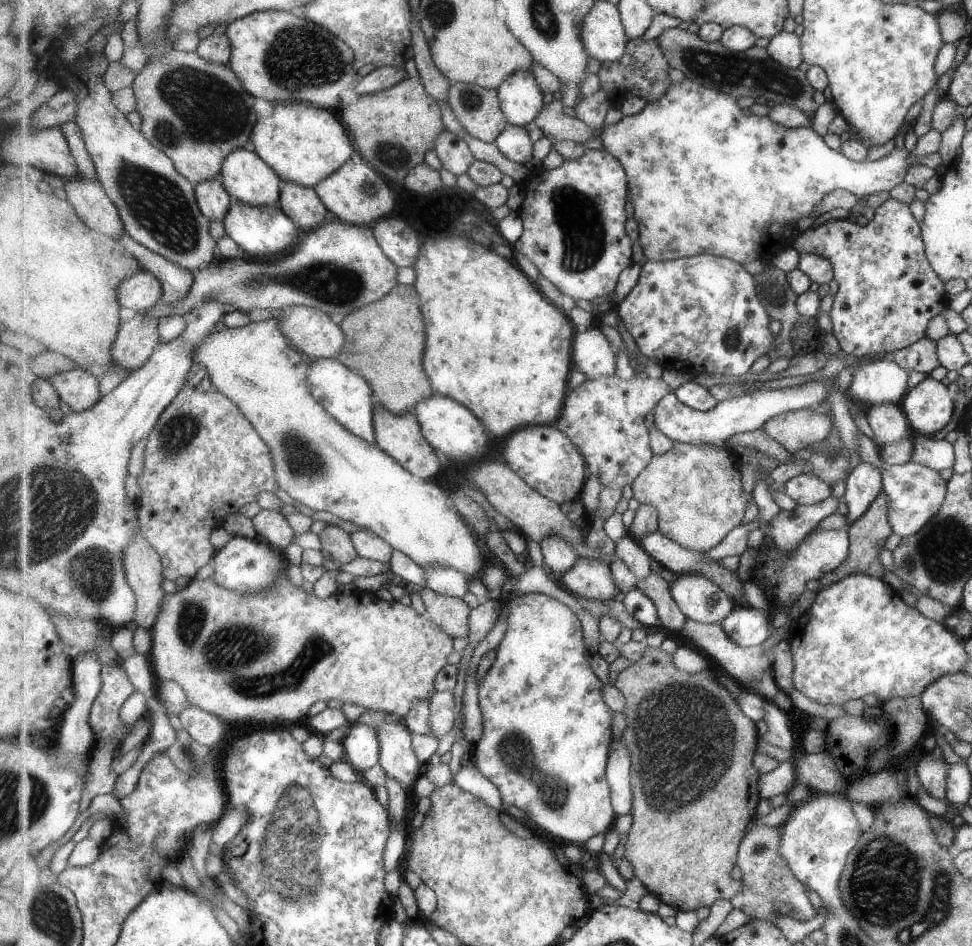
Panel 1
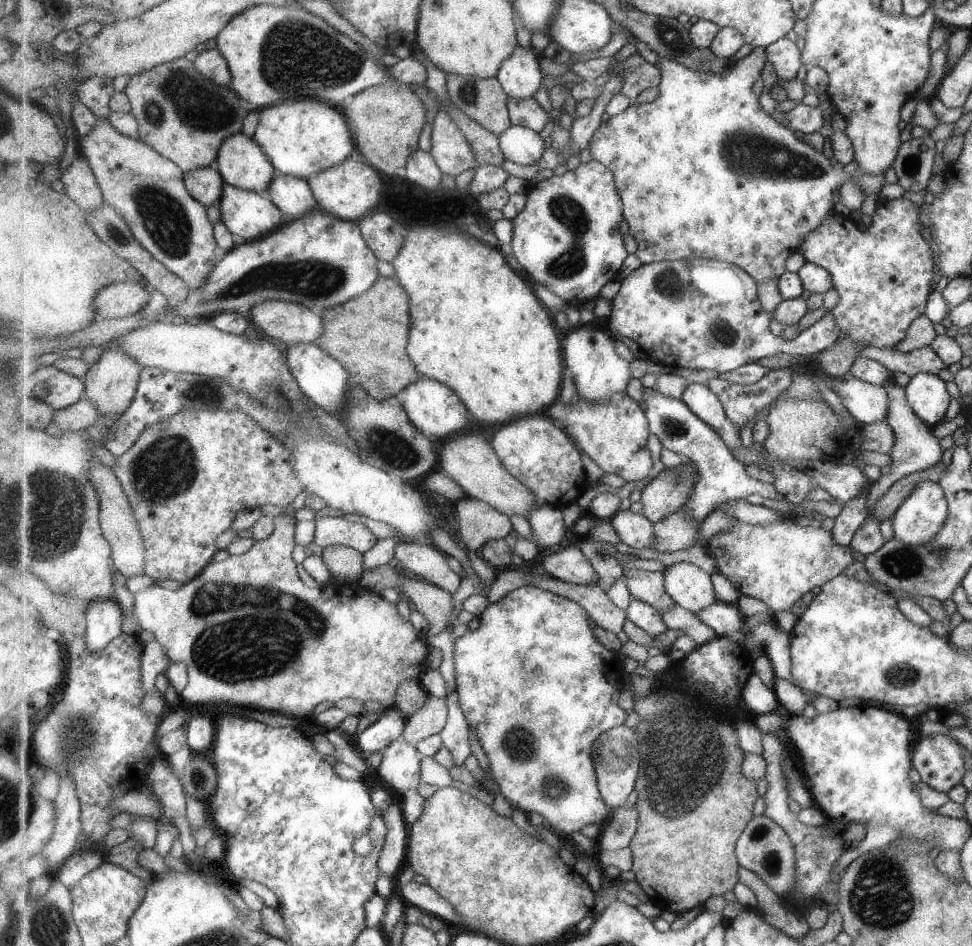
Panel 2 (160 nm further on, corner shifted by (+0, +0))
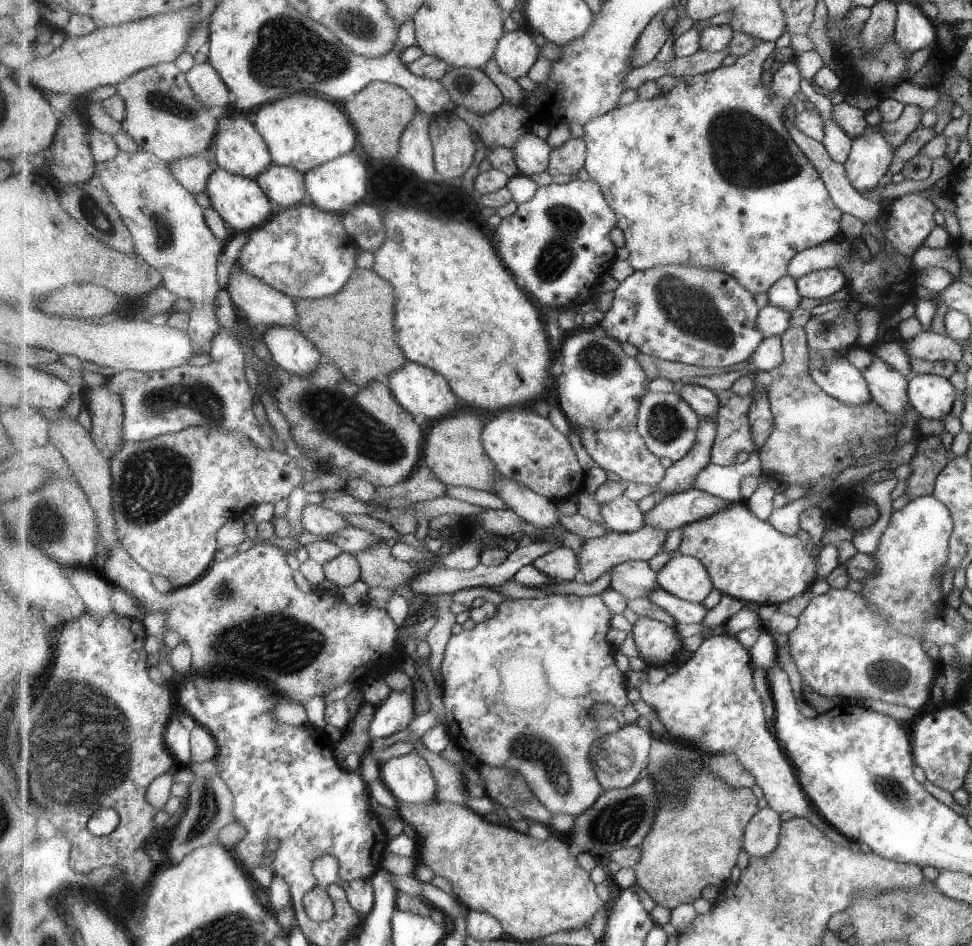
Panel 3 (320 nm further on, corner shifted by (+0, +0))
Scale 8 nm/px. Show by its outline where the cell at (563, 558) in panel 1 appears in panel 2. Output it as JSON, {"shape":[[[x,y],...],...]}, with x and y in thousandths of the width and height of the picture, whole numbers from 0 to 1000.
{"shape":[[[560,531],[557,534],[552,534],[543,545],[548,567],[555,573],[556,579],[563,584],[573,581],[584,561],[577,538]]]}

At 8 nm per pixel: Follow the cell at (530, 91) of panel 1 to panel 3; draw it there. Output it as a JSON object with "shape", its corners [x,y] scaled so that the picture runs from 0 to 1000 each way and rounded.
{"shape":[[[535,31],[520,35],[508,57],[513,72],[530,85],[543,80],[543,74],[548,72],[555,60],[556,50],[550,47],[548,38]]]}

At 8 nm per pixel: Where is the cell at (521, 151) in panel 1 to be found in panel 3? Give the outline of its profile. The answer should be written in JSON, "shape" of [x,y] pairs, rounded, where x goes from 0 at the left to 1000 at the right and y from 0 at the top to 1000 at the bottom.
{"shape":[[[544,141],[538,145],[528,159],[536,184],[549,187],[565,178],[569,156],[550,142]]]}

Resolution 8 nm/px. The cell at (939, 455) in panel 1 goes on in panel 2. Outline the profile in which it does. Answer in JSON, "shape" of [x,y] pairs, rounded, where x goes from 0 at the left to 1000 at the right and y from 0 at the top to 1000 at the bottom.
{"shape":[[[918,402],[908,403],[907,409],[912,412],[913,420],[913,436],[909,445],[917,451],[920,459],[920,468],[914,482],[917,486],[916,500],[903,504],[900,508],[896,510],[895,517],[891,524],[891,538],[893,543],[899,536],[899,533],[912,521],[916,512],[919,512],[925,504],[937,501],[938,499],[950,497],[955,493],[960,493],[964,487],[968,486],[968,474],[966,474],[966,464],[958,457],[947,442],[943,442],[939,434],[935,431],[930,410],[923,407]]]}

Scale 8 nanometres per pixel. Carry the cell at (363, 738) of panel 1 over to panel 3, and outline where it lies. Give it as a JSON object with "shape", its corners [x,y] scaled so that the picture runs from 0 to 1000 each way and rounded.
{"shape":[[[425,726],[413,732],[402,729],[399,737],[388,744],[387,754],[381,767],[383,782],[417,772],[428,756]]]}

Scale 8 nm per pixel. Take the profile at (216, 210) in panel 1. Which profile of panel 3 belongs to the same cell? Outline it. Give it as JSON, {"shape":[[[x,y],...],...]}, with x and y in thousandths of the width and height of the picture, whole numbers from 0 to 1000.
{"shape":[[[216,163],[194,164],[174,172],[177,183],[199,205],[212,203],[217,183],[221,180]]]}

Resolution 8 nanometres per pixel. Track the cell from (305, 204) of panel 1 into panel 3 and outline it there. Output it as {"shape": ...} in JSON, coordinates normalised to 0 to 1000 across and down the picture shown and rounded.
{"shape":[[[281,171],[263,188],[263,191],[286,221],[307,217],[314,207],[313,182],[301,174],[288,174]]]}

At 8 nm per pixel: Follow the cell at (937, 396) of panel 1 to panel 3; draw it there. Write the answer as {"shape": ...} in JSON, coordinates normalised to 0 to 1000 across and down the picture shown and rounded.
{"shape":[[[941,396],[934,402],[932,413],[936,429],[953,443],[970,443],[983,423],[980,408],[966,396]]]}

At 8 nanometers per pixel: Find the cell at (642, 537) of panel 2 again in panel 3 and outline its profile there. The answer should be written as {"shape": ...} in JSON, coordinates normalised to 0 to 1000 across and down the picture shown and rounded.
{"shape":[[[642,523],[617,533],[622,555],[635,563],[650,563],[666,556],[664,540],[655,535],[655,530]]]}

